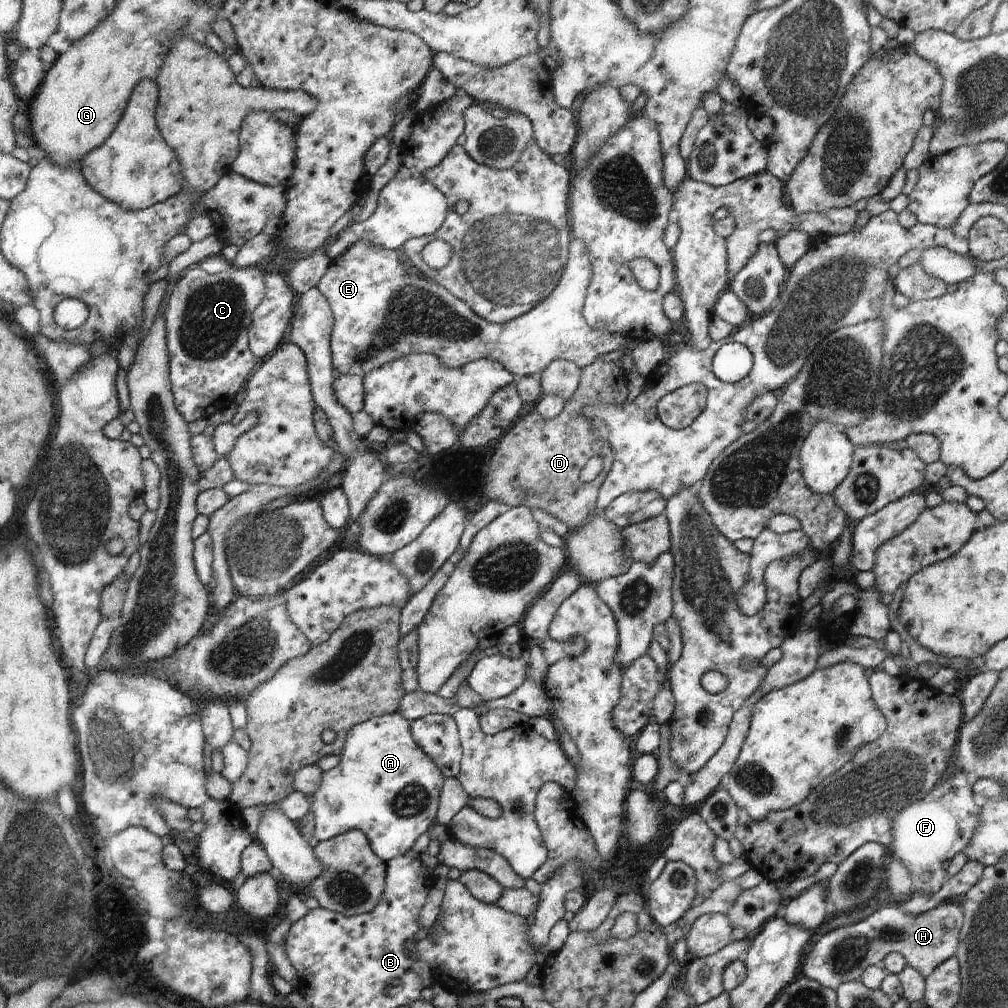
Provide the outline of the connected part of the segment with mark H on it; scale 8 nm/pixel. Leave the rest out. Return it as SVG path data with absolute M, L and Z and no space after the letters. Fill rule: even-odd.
M946 902L920 916L912 916L902 912L898 905L888 905L888 907L882 907L874 912L864 921L838 927L823 935L814 944L812 951L804 956L801 972L804 972L806 977L819 982L822 986L836 990L845 982L860 981L862 973L869 966L880 964L890 953L900 953L906 959L907 965L916 968L926 980L937 966L955 956L962 925L963 912L960 904Z

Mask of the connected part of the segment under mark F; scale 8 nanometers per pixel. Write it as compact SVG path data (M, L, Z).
M958 771L944 784L937 784L924 798L916 800L903 808L893 823L893 837L889 852L893 857L900 859L908 868L912 879L912 894L931 897L935 895L947 879L947 866L950 861L970 844L974 833L977 831L979 816L981 815L981 801L977 799L972 787L968 785L967 772Z

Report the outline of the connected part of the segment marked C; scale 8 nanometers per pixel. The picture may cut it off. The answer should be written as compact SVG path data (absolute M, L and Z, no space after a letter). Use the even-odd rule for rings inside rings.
M234 264L215 275L209 275L200 266L194 266L171 290L168 308L163 314L169 379L176 408L187 423L198 418L207 419L211 414L228 408L258 366L259 360L250 350L247 334L254 319L253 312L264 298L265 274L256 267L242 268Z

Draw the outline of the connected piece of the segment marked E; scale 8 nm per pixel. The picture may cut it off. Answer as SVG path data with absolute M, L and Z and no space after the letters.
M576 236L571 238L569 244L569 259L566 261L565 269L563 270L563 275L556 285L556 288L548 295L547 299L544 299L540 304L537 304L532 310L520 315L514 320L505 323L493 323L481 316L478 316L463 300L452 296L443 286L436 284L434 281L424 278L423 276L417 277L416 275L407 274L402 267L402 262L398 259L398 251L392 249L385 249L382 247L377 247L376 245L370 245L366 241L360 241L353 244L348 250L344 251L338 258L331 260L330 266L328 266L326 274L322 276L317 284L318 290L325 296L325 299L329 302L331 311L333 312L334 324L331 330L331 357L333 362L333 367L336 369L338 375L356 375L363 377L367 375L368 372L374 370L375 368L380 368L386 363L390 363L393 360L402 358L406 355L418 354L418 353L428 353L437 356L441 363L445 367L450 367L451 369L457 369L463 367L472 361L477 361L478 359L490 359L499 362L510 371L513 375L518 378L521 377L532 377L533 374L541 373L553 360L564 359L567 361L572 361L579 367L587 367L592 364L598 357L610 354L612 351L623 351L629 346L630 343L634 344L632 338L627 338L622 336L622 334L610 334L606 330L597 331L588 326L585 321L584 315L582 314L583 306L585 303L587 288L592 276L592 263L590 260L589 250L586 243Z

